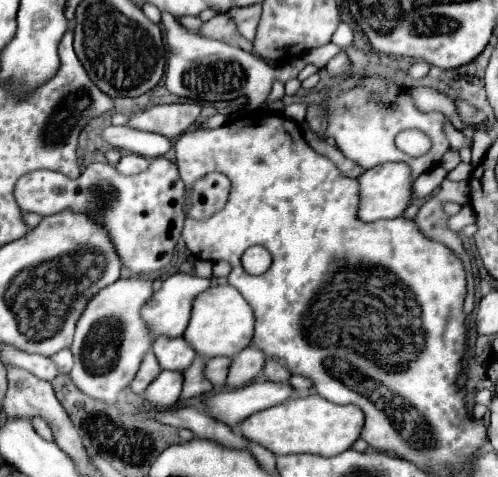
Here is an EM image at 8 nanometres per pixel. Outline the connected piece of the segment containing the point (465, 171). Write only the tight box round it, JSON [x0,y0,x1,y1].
[448,162,474,180]

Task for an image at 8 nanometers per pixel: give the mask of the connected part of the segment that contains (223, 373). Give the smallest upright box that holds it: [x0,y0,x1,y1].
[206,358,232,386]

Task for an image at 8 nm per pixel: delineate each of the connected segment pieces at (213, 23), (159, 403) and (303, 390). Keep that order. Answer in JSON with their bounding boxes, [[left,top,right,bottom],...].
[[198,12,236,42],[144,370,184,408],[288,376,314,396]]

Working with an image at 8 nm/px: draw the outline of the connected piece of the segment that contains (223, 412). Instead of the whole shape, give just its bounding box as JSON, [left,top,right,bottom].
[202,382,294,430]

